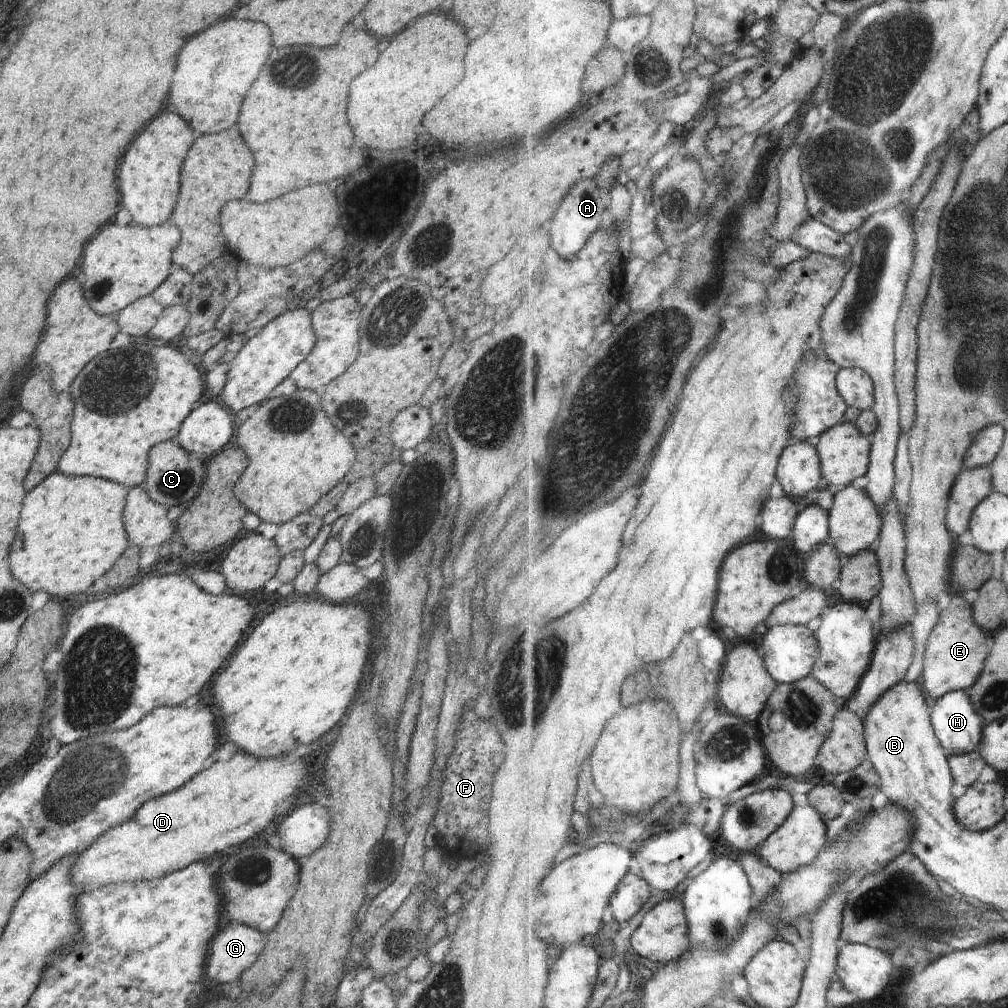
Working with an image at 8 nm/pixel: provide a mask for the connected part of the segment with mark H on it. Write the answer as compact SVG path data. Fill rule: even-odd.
M958 690L939 698L932 714L938 738L947 751L954 754L980 751L987 724L978 714L969 691Z

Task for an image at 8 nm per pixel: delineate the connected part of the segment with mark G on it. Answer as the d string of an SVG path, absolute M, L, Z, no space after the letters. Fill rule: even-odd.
M230 920L230 924L212 938L206 974L216 982L234 982L242 970L252 966L264 944L266 936L260 930Z

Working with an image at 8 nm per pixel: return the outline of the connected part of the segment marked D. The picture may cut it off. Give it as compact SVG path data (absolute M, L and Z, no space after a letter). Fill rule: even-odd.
M237 751L230 760L214 762L212 768L203 769L177 790L144 802L134 818L102 834L102 838L78 853L74 870L70 870L70 880L84 888L151 881L182 870L202 858L210 858L228 846L246 842L248 838L260 834L276 818L276 804L282 800L292 802L298 796L300 788L306 784L306 776L308 768L306 764L302 766L302 760L286 762L284 755L270 760L254 760L252 756Z

